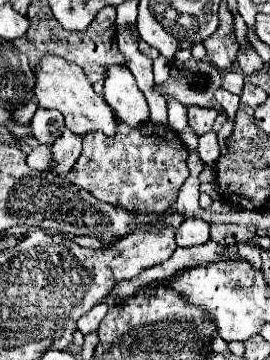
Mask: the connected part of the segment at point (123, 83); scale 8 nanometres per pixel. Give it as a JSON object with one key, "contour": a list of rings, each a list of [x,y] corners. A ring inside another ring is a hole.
{"contour":[[[112,65],[104,81],[104,97],[114,115],[130,127],[150,121],[150,109],[144,93],[138,89],[134,75],[128,67]]]}

